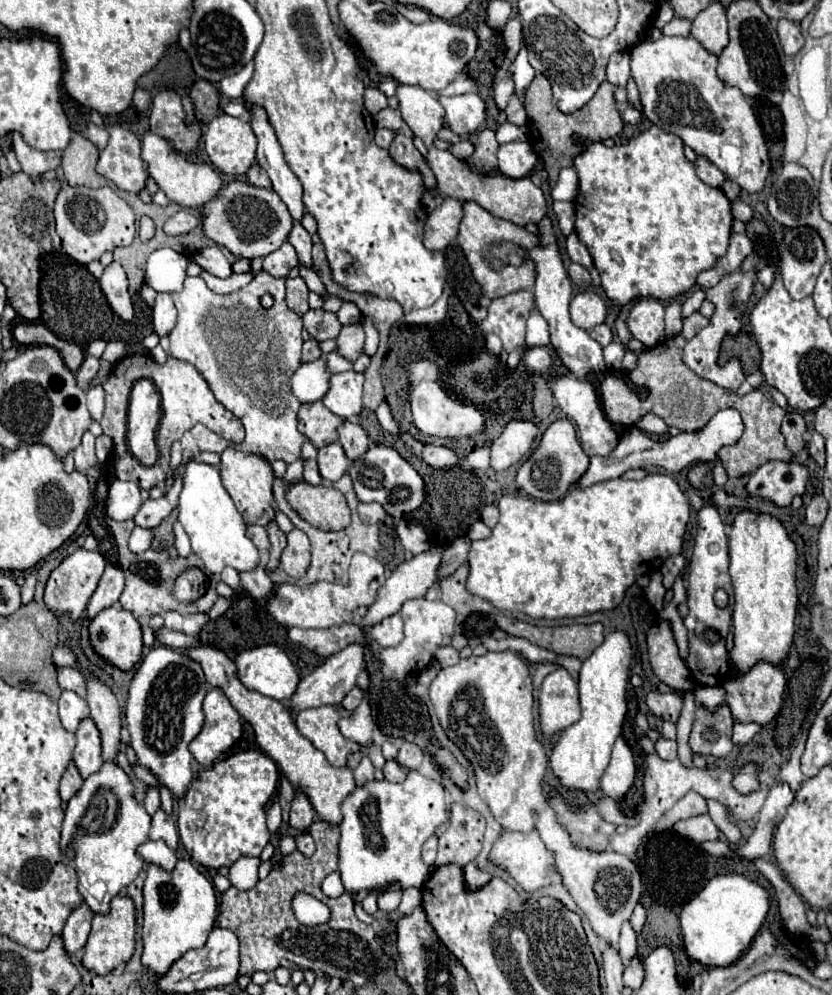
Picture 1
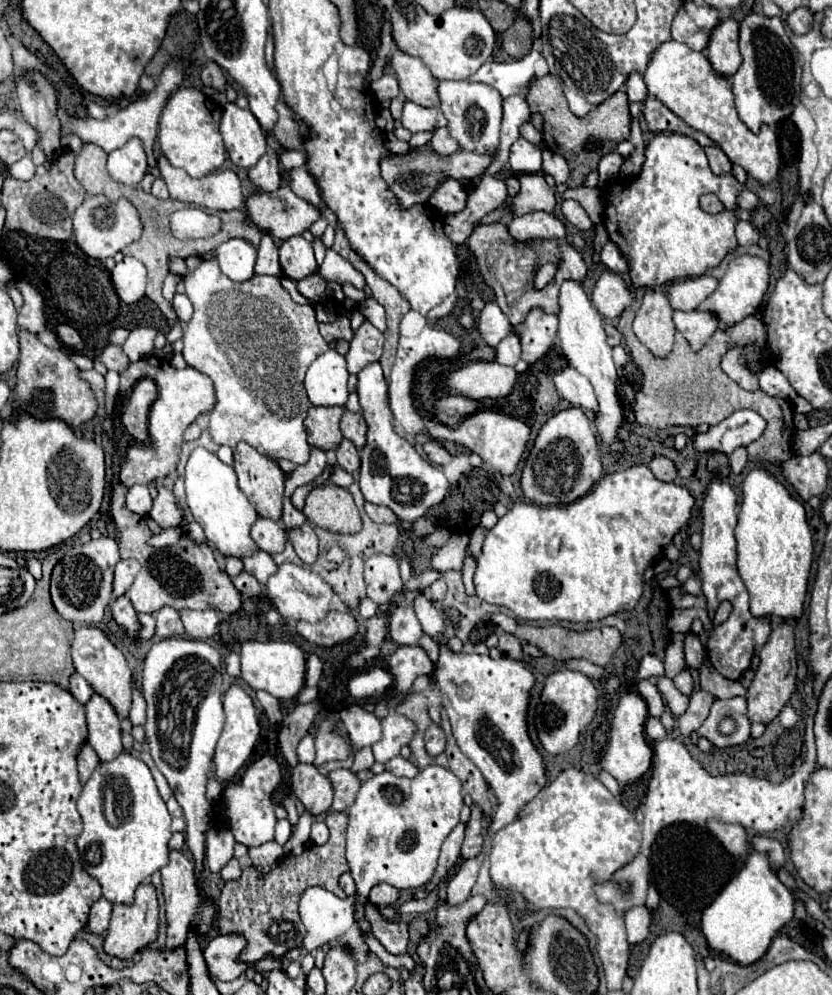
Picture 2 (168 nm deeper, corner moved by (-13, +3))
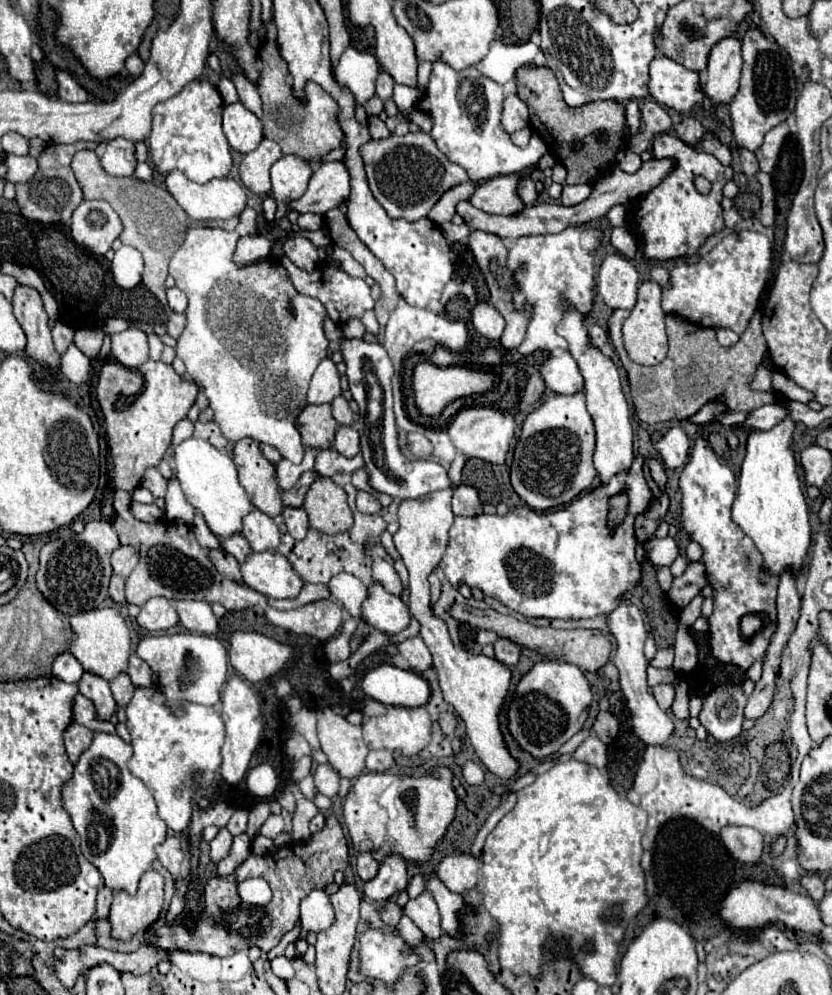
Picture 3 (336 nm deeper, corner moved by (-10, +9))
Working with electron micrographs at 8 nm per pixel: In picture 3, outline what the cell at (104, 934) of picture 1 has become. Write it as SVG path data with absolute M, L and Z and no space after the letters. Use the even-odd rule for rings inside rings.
M148 870L138 886L138 892L130 896L126 890L114 892L110 910L112 936L118 940L130 940L136 932L146 930L160 916L164 902L164 878Z

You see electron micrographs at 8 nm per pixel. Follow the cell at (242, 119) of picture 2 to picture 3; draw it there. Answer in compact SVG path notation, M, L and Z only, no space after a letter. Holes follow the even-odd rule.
M240 102L224 106L222 126L230 146L242 154L252 152L262 140L262 122Z

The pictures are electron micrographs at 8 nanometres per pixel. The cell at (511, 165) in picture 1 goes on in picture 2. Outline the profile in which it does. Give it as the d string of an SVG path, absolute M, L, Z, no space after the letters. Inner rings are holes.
M517 138L517 142L513 142L511 146L511 156L509 156L511 170L515 174L539 172L543 162L541 156L543 156L543 144L533 144L525 138Z

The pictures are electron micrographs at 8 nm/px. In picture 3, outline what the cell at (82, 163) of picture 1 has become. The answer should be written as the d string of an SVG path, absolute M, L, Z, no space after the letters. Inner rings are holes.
M80 150L72 160L72 170L76 174L76 180L78 180L86 200L106 200L120 216L122 226L124 226L120 240L122 240L122 244L134 246L142 254L142 258L144 258L142 282L164 304L166 314L168 314L168 320L164 322L164 326L172 338L178 338L186 326L186 316L176 314L168 308L164 280L168 276L170 258L174 256L174 252L182 246L182 242L186 238L186 228L188 228L186 212L176 204L174 196L170 196L168 190L156 186L154 182L142 182L138 178L108 176L104 172L104 168L100 166L96 152L92 152L92 150Z

